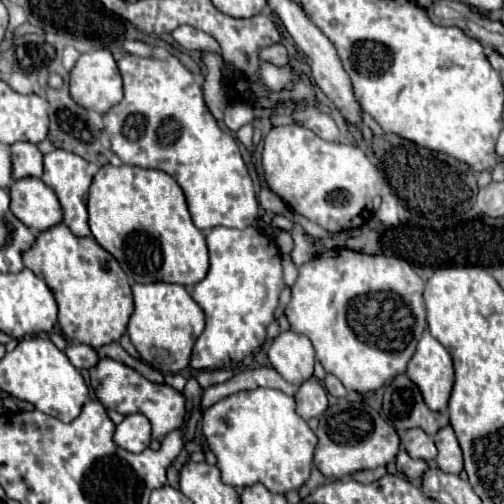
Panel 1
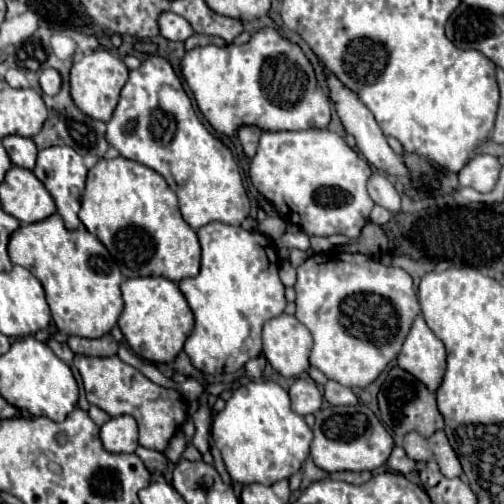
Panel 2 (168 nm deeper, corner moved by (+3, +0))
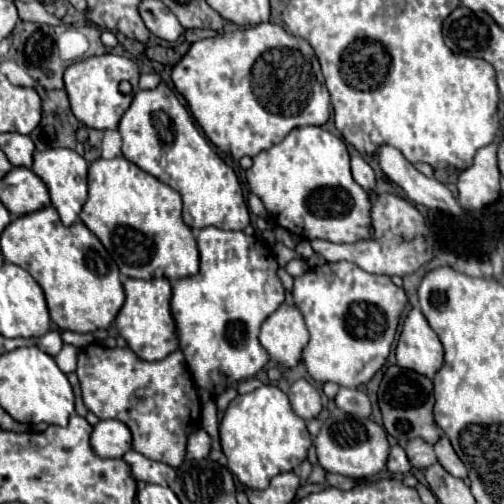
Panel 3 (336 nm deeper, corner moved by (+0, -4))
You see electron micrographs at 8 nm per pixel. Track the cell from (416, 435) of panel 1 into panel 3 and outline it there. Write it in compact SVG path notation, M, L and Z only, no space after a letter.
M423 439L409 441L409 445L407 445L407 457L409 457L411 465L417 467L417 469L427 469L429 465L433 465L437 461L433 447L429 443L425 443Z

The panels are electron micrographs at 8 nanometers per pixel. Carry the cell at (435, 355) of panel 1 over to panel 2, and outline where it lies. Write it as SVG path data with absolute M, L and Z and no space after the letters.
M422 317L414 319L414 325L398 355L398 365L410 375L416 375L428 391L438 391L446 371L446 349Z

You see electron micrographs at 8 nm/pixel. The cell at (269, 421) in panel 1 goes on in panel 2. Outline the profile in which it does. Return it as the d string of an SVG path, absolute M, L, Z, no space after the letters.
M250 381L234 391L226 407L214 415L212 439L234 483L272 485L300 471L310 453L312 431L288 403L288 391L272 381Z

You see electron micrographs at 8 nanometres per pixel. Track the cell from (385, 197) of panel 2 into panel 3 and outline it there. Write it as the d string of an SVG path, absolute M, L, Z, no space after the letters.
M353 155L351 157L351 175L355 179L355 183L359 183L367 193L375 191L375 173L371 169L371 165L361 157L361 155Z

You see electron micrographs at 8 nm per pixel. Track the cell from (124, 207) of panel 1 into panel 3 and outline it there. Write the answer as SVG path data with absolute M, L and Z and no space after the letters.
M115 157L109 161L95 159L89 165L89 199L83 205L79 219L97 235L97 239L117 263L123 277L165 277L175 283L177 279L195 275L199 271L199 251L195 237L181 219L181 195L153 175L139 169L135 163L127 161L125 157Z

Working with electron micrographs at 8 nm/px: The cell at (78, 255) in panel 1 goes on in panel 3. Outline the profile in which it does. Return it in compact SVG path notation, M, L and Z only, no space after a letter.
M51 205L13 219L1 235L1 253L7 263L23 267L41 285L51 321L63 331L107 329L125 303L121 273L101 241L81 221L65 227Z

